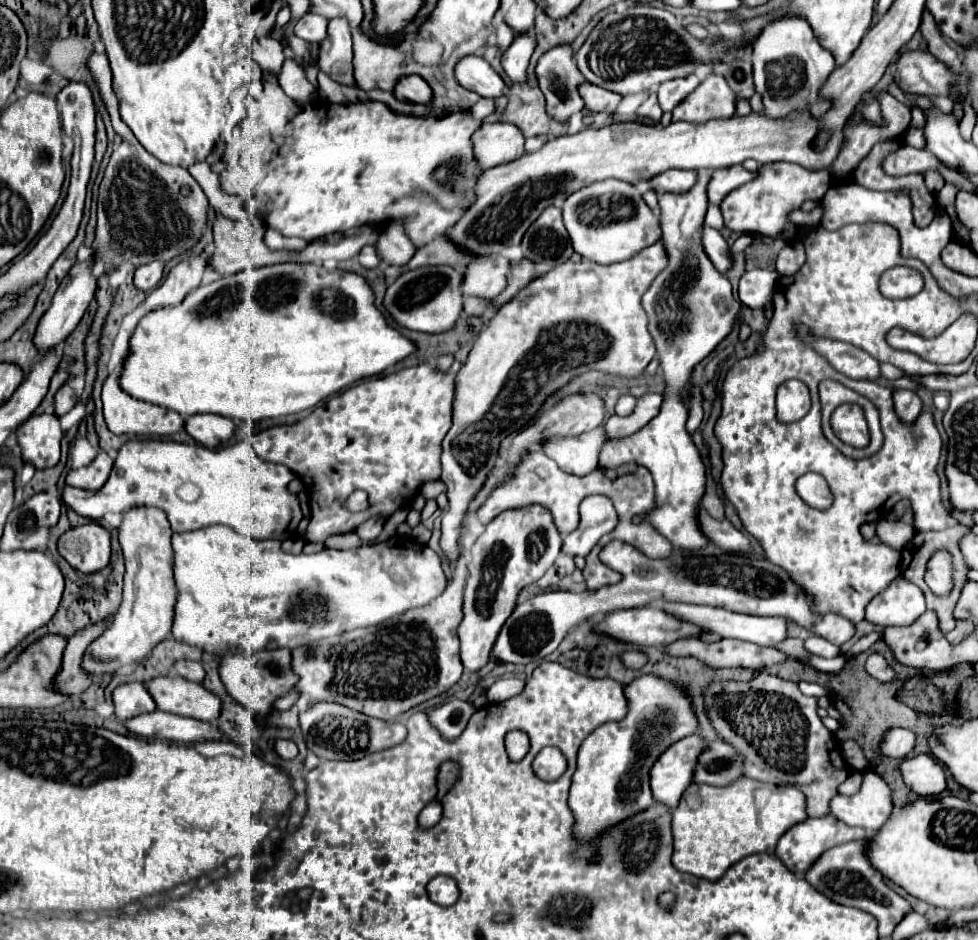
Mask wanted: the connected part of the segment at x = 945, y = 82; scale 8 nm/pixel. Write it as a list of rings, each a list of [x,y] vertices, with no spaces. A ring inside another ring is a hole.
[[[908,50],[896,60],[894,82],[904,92],[914,94],[934,94],[946,96],[948,86],[956,80],[942,62],[938,62],[930,52]]]

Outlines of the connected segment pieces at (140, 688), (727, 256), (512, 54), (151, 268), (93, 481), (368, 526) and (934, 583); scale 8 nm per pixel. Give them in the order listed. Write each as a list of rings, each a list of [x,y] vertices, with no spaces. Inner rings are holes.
[[[130,682],[118,686],[112,692],[112,700],[116,706],[116,718],[122,722],[128,722],[138,714],[150,714],[156,710],[156,702],[144,682]]]
[[[704,226],[702,232],[702,242],[706,248],[706,254],[710,256],[712,264],[726,276],[728,270],[732,268],[732,252],[728,242],[722,238],[722,234],[710,226]]]
[[[518,34],[512,46],[504,52],[502,56],[502,68],[512,80],[512,84],[526,82],[526,70],[528,70],[528,60],[534,52],[534,38],[532,34]]]
[[[150,262],[136,270],[134,284],[144,292],[152,292],[160,284],[164,274],[166,274],[166,262]]]
[[[100,452],[88,466],[70,470],[66,476],[66,484],[82,490],[98,490],[106,484],[110,470],[112,470],[112,458],[104,452]]]
[[[370,518],[370,520],[366,520],[362,526],[356,528],[356,534],[358,534],[362,540],[372,540],[372,538],[376,538],[376,536],[380,534],[382,526],[384,526],[384,518]]]
[[[936,552],[927,564],[925,582],[935,594],[946,594],[952,588],[952,568],[948,552]]]

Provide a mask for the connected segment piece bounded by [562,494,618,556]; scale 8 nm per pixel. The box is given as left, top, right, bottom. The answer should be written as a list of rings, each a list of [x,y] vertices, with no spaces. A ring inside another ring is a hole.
[[[599,494],[590,495],[580,502],[580,524],[574,532],[564,536],[562,550],[570,556],[586,556],[616,524],[618,516],[611,500]]]

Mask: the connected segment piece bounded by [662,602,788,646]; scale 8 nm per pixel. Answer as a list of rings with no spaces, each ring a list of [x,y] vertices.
[[[664,602],[662,608],[668,610],[668,614],[674,614],[674,616],[682,618],[684,622],[694,622],[696,626],[700,626],[708,632],[716,632],[722,638],[738,638],[738,640],[760,644],[760,646],[776,646],[778,642],[782,642],[788,636],[786,620],[778,618],[778,616],[748,616],[748,614],[738,614],[738,612],[730,612],[724,608],[694,606],[694,604],[670,604],[670,602]]]

